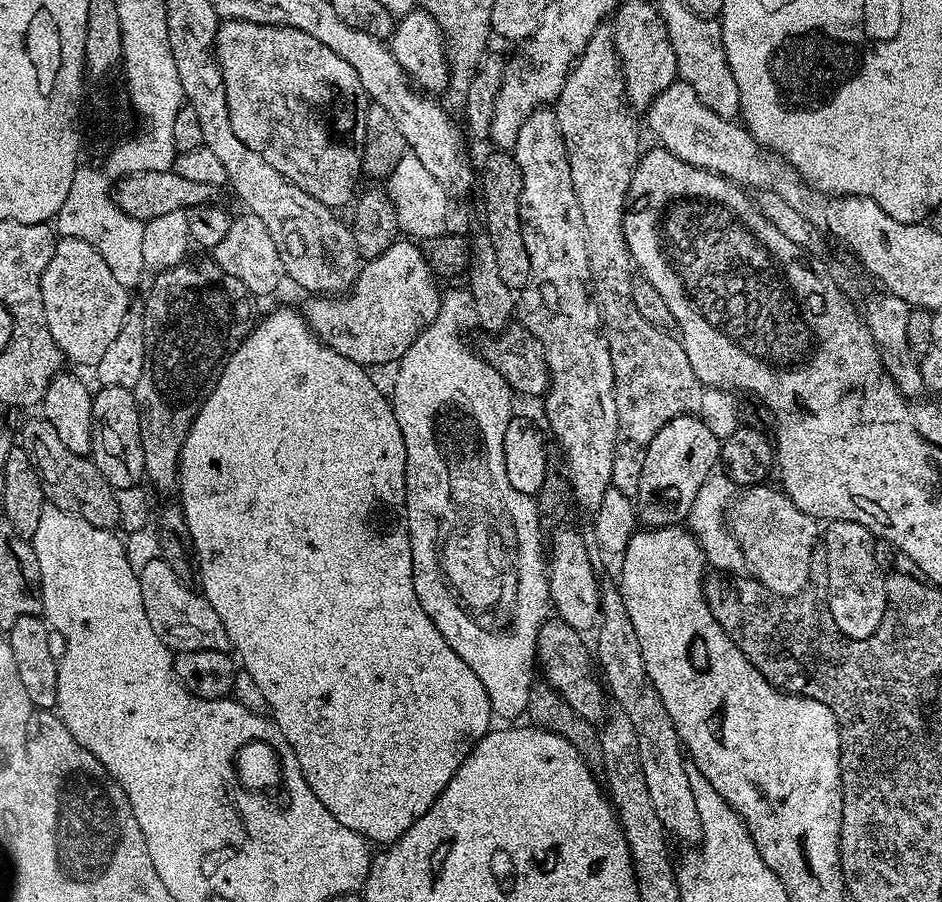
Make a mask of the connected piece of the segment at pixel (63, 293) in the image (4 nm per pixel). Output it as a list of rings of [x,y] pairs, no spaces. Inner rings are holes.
[[[65,236],[57,239],[56,249],[50,258],[50,266],[46,266],[46,270],[40,279],[40,289],[42,290],[42,306],[46,310],[46,326],[50,326],[50,334],[54,334],[54,342],[60,347],[61,352],[69,361],[72,360],[76,364],[88,364],[94,366],[98,362],[98,358],[102,358],[102,354],[106,354],[106,346],[110,346],[110,342],[114,342],[114,337],[118,335],[118,330],[122,330],[122,322],[128,316],[130,307],[129,289],[122,286],[122,282],[118,282],[118,278],[114,278],[114,274],[110,274],[110,266],[106,266],[106,258],[102,258],[102,254],[96,252],[94,246],[90,246],[90,242],[82,242],[78,238],[70,238]]]

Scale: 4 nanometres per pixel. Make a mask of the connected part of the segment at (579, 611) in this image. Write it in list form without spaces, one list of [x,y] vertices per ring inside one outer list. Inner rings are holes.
[[[561,526],[551,533],[552,548],[550,544],[550,559],[547,561],[548,569],[548,599],[555,615],[566,626],[574,626],[582,634],[597,627],[600,618],[598,607],[598,583],[596,572],[588,561],[588,548],[584,540],[569,526]]]

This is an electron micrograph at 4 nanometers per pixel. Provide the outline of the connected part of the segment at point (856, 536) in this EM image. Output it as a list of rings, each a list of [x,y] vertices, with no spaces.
[[[834,520],[825,528],[828,529],[825,532],[823,529],[822,532],[822,555],[826,562],[826,595],[830,614],[834,614],[834,622],[838,630],[842,630],[842,634],[846,634],[851,640],[865,640],[876,633],[884,620],[884,612],[890,607],[885,573],[880,572],[874,562],[877,539],[870,530],[866,530],[866,526],[858,526],[858,522]]]

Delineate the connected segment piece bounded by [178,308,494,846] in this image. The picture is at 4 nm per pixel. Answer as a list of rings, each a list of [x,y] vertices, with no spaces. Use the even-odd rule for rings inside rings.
[[[292,308],[274,309],[261,324],[259,321],[253,327],[248,337],[238,346],[236,353],[226,362],[224,373],[218,378],[211,394],[205,398],[204,405],[198,410],[198,414],[186,434],[186,442],[182,446],[182,454],[180,455],[180,479],[178,481],[180,497],[178,497],[178,503],[184,511],[191,551],[193,548],[197,558],[200,559],[199,591],[210,602],[210,606],[214,606],[214,610],[218,610],[218,618],[222,618],[222,626],[226,626],[226,634],[232,643],[231,651],[235,653],[238,660],[238,655],[240,655],[241,661],[239,660],[239,663],[242,665],[243,671],[248,672],[250,678],[254,678],[254,682],[258,682],[259,688],[262,689],[262,695],[268,703],[270,719],[282,730],[286,742],[290,742],[290,746],[298,758],[298,766],[302,770],[310,790],[316,795],[318,802],[322,802],[322,806],[326,806],[326,810],[330,810],[330,814],[334,814],[334,818],[338,818],[338,822],[342,822],[342,826],[354,830],[373,845],[387,846],[402,834],[406,834],[406,830],[410,830],[410,826],[414,826],[414,822],[418,822],[418,818],[422,818],[422,814],[426,814],[426,810],[430,810],[430,806],[442,794],[442,790],[446,790],[446,782],[450,782],[450,778],[454,778],[458,766],[462,766],[462,762],[474,750],[476,743],[493,727],[494,713],[490,698],[486,694],[486,686],[482,686],[478,674],[474,674],[474,670],[470,670],[470,666],[466,666],[466,662],[462,662],[462,658],[458,658],[458,654],[454,654],[454,650],[446,642],[446,638],[442,638],[442,634],[438,634],[438,626],[434,626],[434,622],[428,617],[426,610],[422,610],[422,606],[418,602],[418,594],[414,590],[412,547],[408,533],[406,506],[404,505],[406,498],[406,442],[402,438],[402,430],[398,430],[398,418],[394,418],[391,399],[385,393],[383,396],[379,386],[364,372],[367,372],[365,365],[350,362],[350,358],[342,358],[342,354],[330,350],[330,346],[323,344],[312,333],[308,323],[304,321],[303,315],[297,309],[296,312]]]

